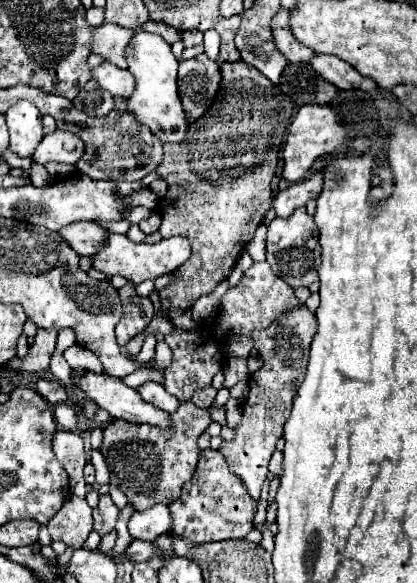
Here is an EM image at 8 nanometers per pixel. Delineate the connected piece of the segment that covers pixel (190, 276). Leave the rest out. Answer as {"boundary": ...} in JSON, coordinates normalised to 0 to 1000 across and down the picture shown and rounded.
{"boundary":[[[583,103],[573,106],[530,106],[530,151],[516,165],[516,175],[496,185],[492,199],[458,209],[448,216],[444,244],[429,247],[391,247],[391,278],[372,288],[372,295],[405,316],[400,333],[381,343],[376,364],[386,370],[384,401],[393,410],[412,405],[444,405],[458,415],[458,443],[415,463],[405,473],[415,477],[396,494],[381,497],[386,508],[386,528],[391,535],[372,539],[362,556],[314,580],[300,593],[305,604],[329,607],[343,593],[343,580],[353,573],[410,573],[415,552],[405,549],[400,535],[410,528],[448,532],[463,528],[472,511],[501,508],[564,460],[564,449],[573,446],[588,419],[607,412],[607,401],[616,388],[631,381],[635,364],[650,357],[655,346],[655,326],[650,326],[650,305],[664,292],[669,274],[669,254],[679,247],[683,226],[669,226],[674,213],[698,202],[703,175],[693,165],[674,161],[669,151],[640,137],[621,120],[602,117]]]}

